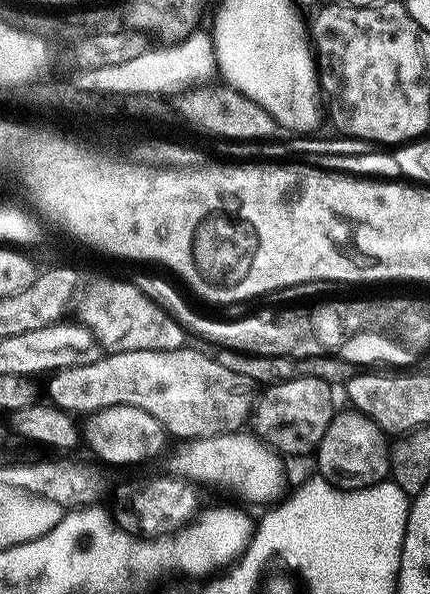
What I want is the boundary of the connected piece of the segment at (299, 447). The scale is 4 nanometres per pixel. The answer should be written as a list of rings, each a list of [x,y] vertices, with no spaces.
[[[294,377],[290,381],[267,386],[263,393],[257,398],[248,421],[253,436],[285,456],[311,454],[323,438],[336,409],[332,405],[332,387],[324,380]]]

